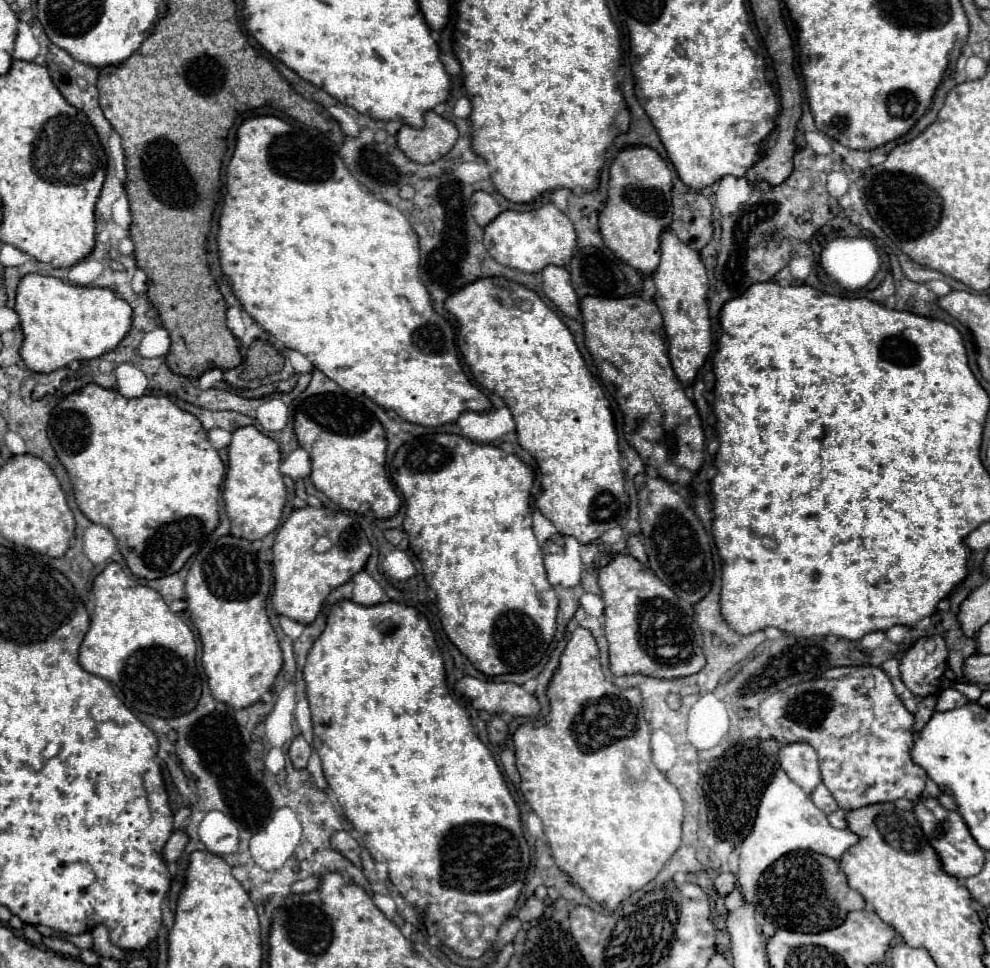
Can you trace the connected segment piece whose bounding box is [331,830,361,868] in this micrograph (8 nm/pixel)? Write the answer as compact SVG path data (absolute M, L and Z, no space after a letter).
M345 830L335 832L335 834L331 836L331 846L333 846L335 850L339 850L345 858L349 858L355 866L361 868L361 846L359 846L359 842L355 840L353 834L349 834L349 832L345 832Z

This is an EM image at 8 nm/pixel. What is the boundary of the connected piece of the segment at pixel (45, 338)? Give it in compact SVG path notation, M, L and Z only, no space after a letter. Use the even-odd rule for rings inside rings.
M27 274L19 280L15 294L23 342L21 358L33 372L53 372L73 360L99 358L111 352L131 328L131 306L109 288L77 286L53 276Z

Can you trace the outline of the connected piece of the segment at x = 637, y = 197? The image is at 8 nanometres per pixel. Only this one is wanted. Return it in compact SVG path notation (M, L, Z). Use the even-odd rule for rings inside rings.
M625 146L625 148L621 148L619 154L615 156L611 168L609 168L609 192L607 192L607 202L605 202L605 208L599 212L599 230L601 230L601 238L603 238L605 246L611 248L613 254L615 254L617 258L621 258L623 262L627 262L629 266L633 266L633 268L637 268L637 270L641 270L641 272L651 274L651 272L657 268L657 264L659 264L659 234L661 234L663 228L669 228L671 216L673 216L673 208L671 208L671 172L669 172L669 166L665 164L665 160L663 160L653 148L649 148L649 146Z

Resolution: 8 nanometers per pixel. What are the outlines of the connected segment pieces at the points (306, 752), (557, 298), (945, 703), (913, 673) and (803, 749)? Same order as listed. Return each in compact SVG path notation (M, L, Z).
M297 736L297 738L291 742L291 748L289 748L289 758L291 758L293 766L295 766L295 768L305 768L309 756L311 756L311 746L309 746L309 742L307 742L303 736Z
M547 264L541 270L541 280L543 280L543 292L545 296L565 314L571 318L579 316L579 298L571 286L571 276L565 268Z
M947 688L947 690L941 690L935 708L937 708L939 712L945 712L945 710L953 710L953 708L965 706L967 702L969 702L969 700L967 700L963 694L959 694L959 692L953 690L953 688Z
M933 634L919 638L901 658L899 670L905 686L917 696L939 692L939 678L947 668L947 646L943 636Z
M791 742L779 748L779 764L787 776L797 782L807 794L821 782L815 750L805 742Z

